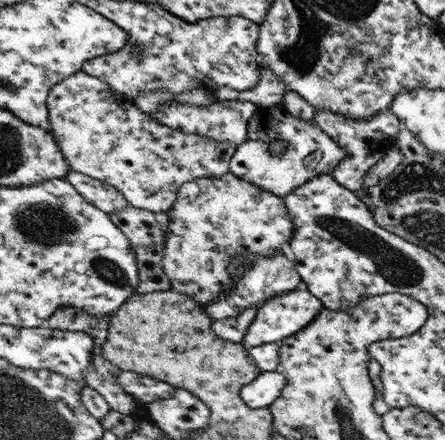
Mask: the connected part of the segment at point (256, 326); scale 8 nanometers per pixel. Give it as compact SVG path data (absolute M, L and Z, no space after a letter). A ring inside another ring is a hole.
M295 289L289 294L283 294L282 297L271 298L261 308L257 308L256 315L252 320L253 324L251 324L249 332L241 343L249 351L255 346L280 342L284 338L293 336L301 329L305 329L317 318L323 308L322 300L311 294L311 291L307 289Z

